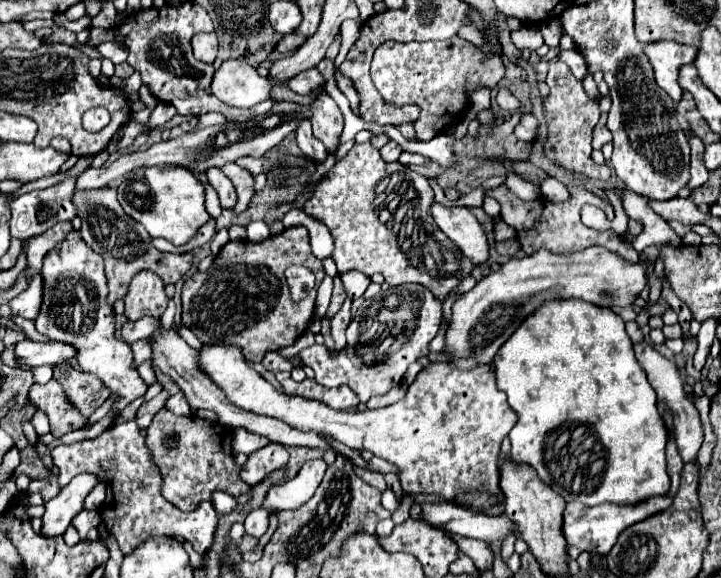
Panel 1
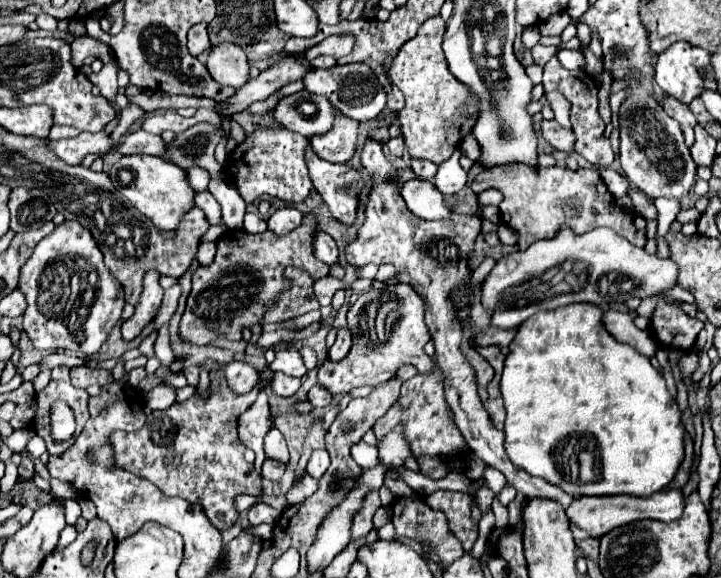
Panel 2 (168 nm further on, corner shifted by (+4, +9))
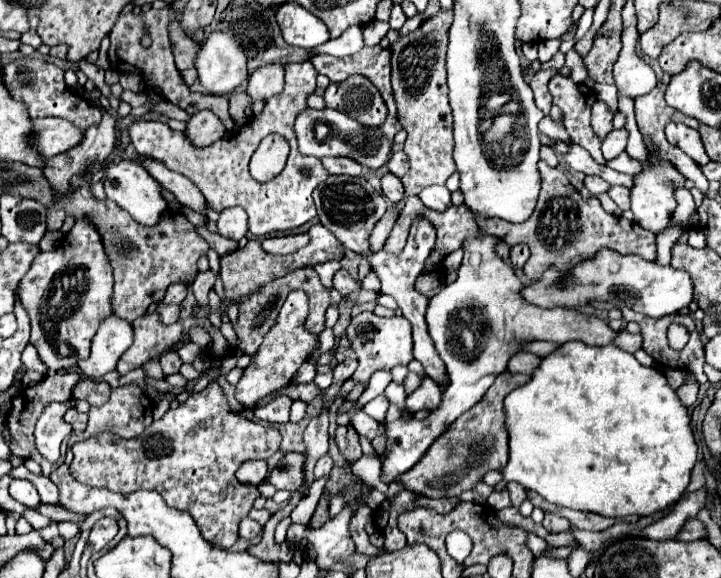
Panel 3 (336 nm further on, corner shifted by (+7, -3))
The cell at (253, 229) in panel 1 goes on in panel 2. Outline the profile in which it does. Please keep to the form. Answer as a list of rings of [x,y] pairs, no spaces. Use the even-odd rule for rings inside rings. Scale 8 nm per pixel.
[[[245,214],[245,226],[243,226],[243,230],[245,232],[251,232],[251,234],[257,234],[257,232],[265,232],[267,230],[267,224],[257,214]]]

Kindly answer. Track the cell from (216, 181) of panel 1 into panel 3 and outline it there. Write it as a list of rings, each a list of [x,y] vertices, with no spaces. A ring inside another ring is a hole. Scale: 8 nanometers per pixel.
[[[238,206],[236,208],[226,208],[224,212],[220,212],[220,218],[216,222],[218,234],[238,242],[248,232],[246,220],[248,220],[248,216],[246,216],[246,212],[242,208],[238,208]]]

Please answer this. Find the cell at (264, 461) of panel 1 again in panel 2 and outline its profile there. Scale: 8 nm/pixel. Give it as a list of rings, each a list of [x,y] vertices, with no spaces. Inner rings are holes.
[[[265,460],[265,464],[263,464],[263,478],[281,480],[283,472],[285,472],[285,464],[281,464],[277,460]]]

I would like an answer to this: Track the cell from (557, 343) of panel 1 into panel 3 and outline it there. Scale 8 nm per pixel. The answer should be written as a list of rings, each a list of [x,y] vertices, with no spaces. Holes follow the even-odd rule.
[[[568,342],[560,346],[558,350],[550,352],[548,356],[540,358],[538,368],[532,372],[530,380],[518,388],[514,388],[506,398],[504,398],[504,414],[506,414],[506,430],[508,430],[508,464],[504,468],[504,480],[518,482],[528,490],[538,492],[542,498],[546,498],[552,504],[560,504],[572,510],[582,510],[582,512],[596,512],[602,516],[610,518],[624,518],[630,514],[638,516],[650,516],[656,510],[664,510],[666,506],[674,504],[680,500],[682,492],[686,490],[690,482],[690,470],[696,464],[696,442],[692,436],[690,428],[690,418],[686,406],[680,404],[676,392],[668,386],[666,376],[658,372],[656,368],[646,368],[642,366],[634,354],[628,354],[620,350],[618,346],[612,348],[596,348],[596,346],[586,346],[584,342]]]

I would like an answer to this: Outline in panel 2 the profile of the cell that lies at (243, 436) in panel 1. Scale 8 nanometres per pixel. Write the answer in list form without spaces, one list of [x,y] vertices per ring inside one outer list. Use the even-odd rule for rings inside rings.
[[[273,428],[273,430],[265,436],[265,452],[269,454],[267,458],[275,458],[275,460],[279,460],[279,462],[283,462],[283,464],[289,462],[289,452],[287,452],[285,438],[283,438],[283,434],[281,434],[277,428]]]

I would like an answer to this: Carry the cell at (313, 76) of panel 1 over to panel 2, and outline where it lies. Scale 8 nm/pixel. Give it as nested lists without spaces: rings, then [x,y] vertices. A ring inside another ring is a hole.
[[[345,64],[345,66],[333,66],[329,70],[309,70],[305,74],[305,90],[311,94],[321,94],[327,96],[339,112],[349,116],[355,122],[369,122],[375,116],[379,116],[385,110],[387,104],[387,94],[383,86],[379,84],[377,76],[367,64]]]

